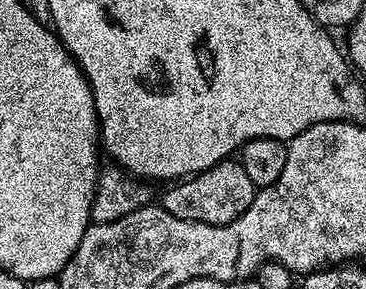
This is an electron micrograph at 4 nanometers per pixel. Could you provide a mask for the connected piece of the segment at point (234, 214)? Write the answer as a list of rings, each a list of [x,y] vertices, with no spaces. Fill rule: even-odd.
[[[226,160],[215,164],[202,174],[194,174],[176,184],[170,185],[165,195],[160,195],[159,204],[171,216],[179,216],[179,220],[202,222],[212,226],[222,226],[236,220],[242,212],[253,203],[255,187],[247,172],[243,172],[240,161]]]

